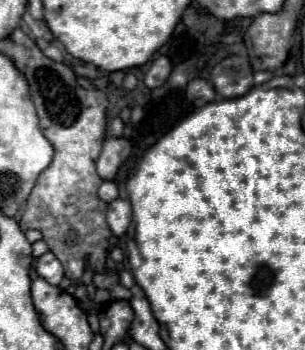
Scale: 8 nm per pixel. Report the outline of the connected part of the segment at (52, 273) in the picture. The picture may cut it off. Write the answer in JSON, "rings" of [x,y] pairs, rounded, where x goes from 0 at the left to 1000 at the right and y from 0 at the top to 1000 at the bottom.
{"rings":[[[151,723],[138,734],[118,740],[118,774],[138,797],[151,797],[164,814],[197,814],[210,774],[203,774],[203,751],[177,734],[177,723]]]}

